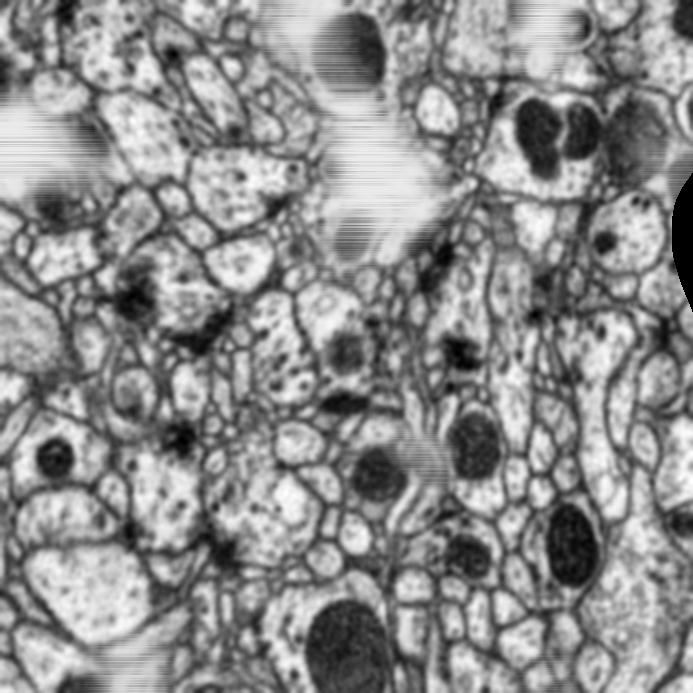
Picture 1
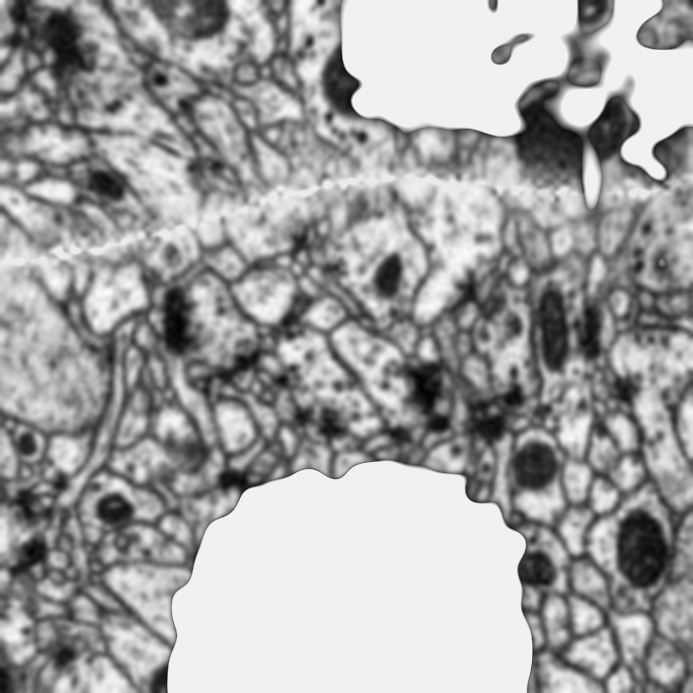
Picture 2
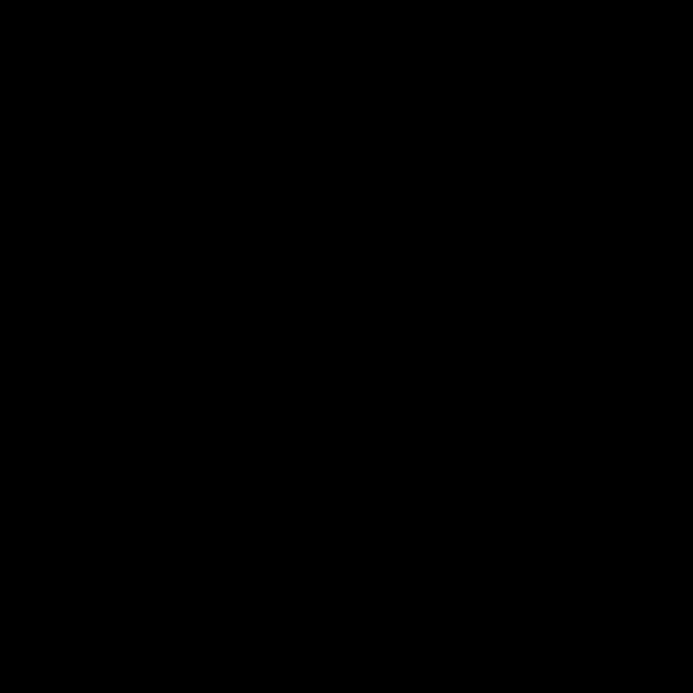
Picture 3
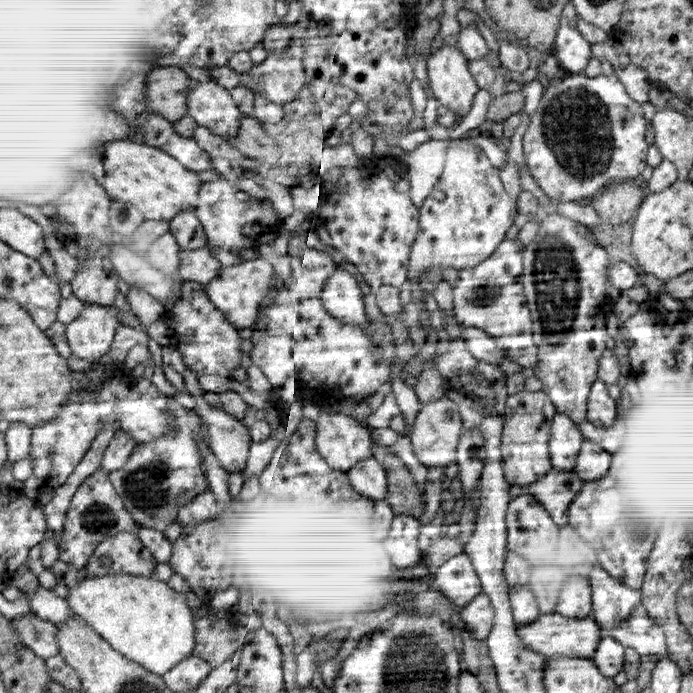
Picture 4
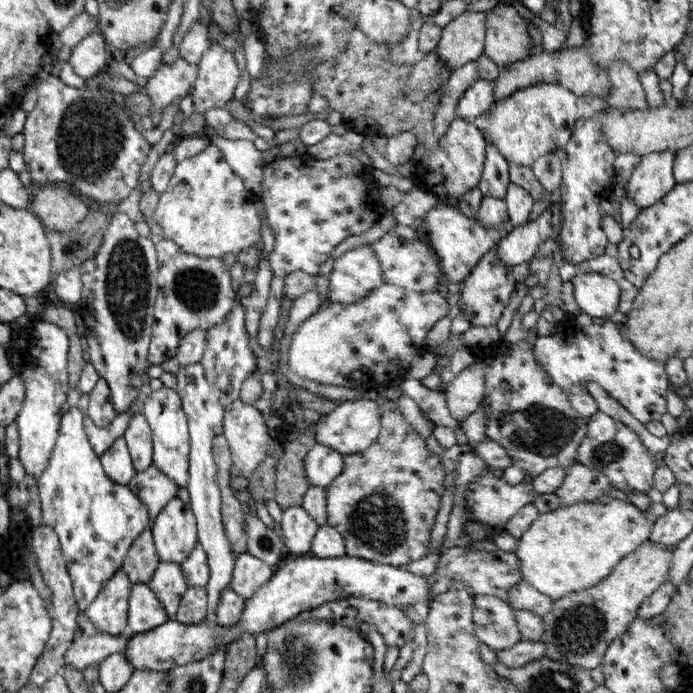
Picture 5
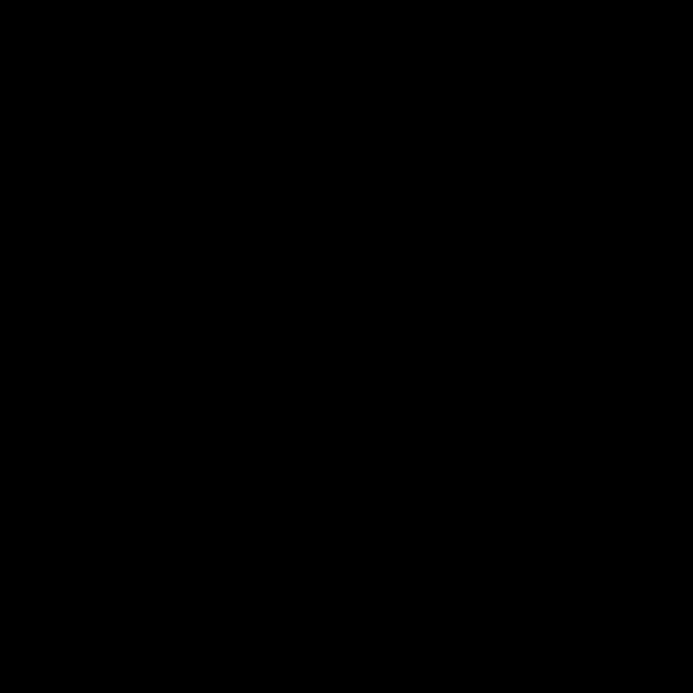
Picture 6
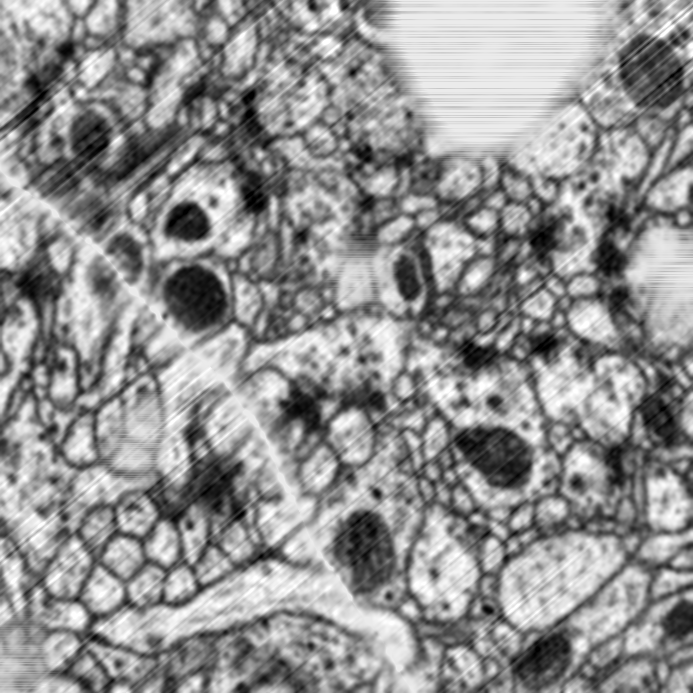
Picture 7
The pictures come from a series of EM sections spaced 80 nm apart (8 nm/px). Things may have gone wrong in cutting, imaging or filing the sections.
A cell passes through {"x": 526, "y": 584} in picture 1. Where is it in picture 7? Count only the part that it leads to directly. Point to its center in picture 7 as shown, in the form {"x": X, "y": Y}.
{"x": 97, "y": 529}

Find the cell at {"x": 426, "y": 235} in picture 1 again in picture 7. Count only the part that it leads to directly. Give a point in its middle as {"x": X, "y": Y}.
{"x": 212, "y": 209}

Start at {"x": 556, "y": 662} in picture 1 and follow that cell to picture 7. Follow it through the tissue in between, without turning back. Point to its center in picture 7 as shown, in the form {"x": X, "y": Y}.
{"x": 61, "y": 579}

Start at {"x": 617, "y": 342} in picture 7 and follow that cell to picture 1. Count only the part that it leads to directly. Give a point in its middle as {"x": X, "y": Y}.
{"x": 54, "y": 258}

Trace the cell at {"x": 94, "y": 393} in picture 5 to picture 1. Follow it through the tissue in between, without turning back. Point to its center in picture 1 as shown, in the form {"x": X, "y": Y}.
{"x": 542, "y": 452}

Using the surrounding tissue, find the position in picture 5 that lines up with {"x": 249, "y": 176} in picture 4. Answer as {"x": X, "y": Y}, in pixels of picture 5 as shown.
{"x": 430, "y": 120}

